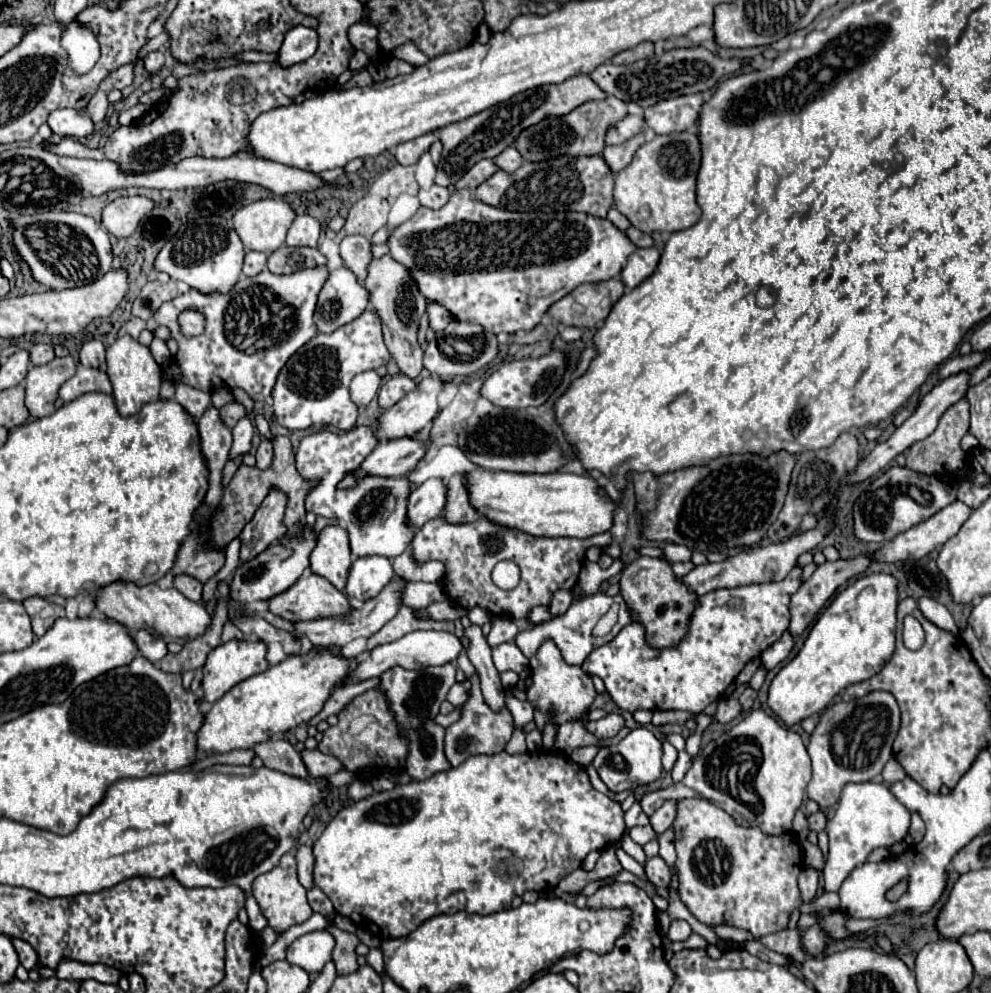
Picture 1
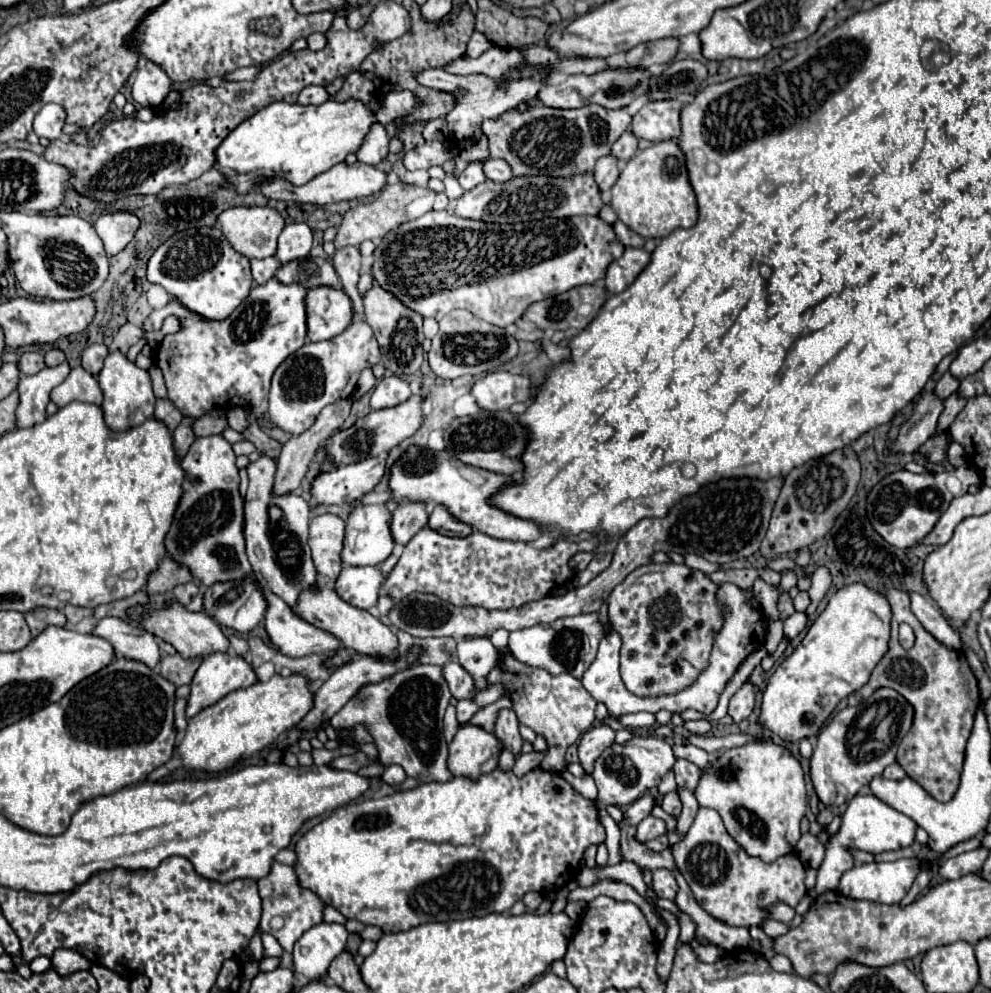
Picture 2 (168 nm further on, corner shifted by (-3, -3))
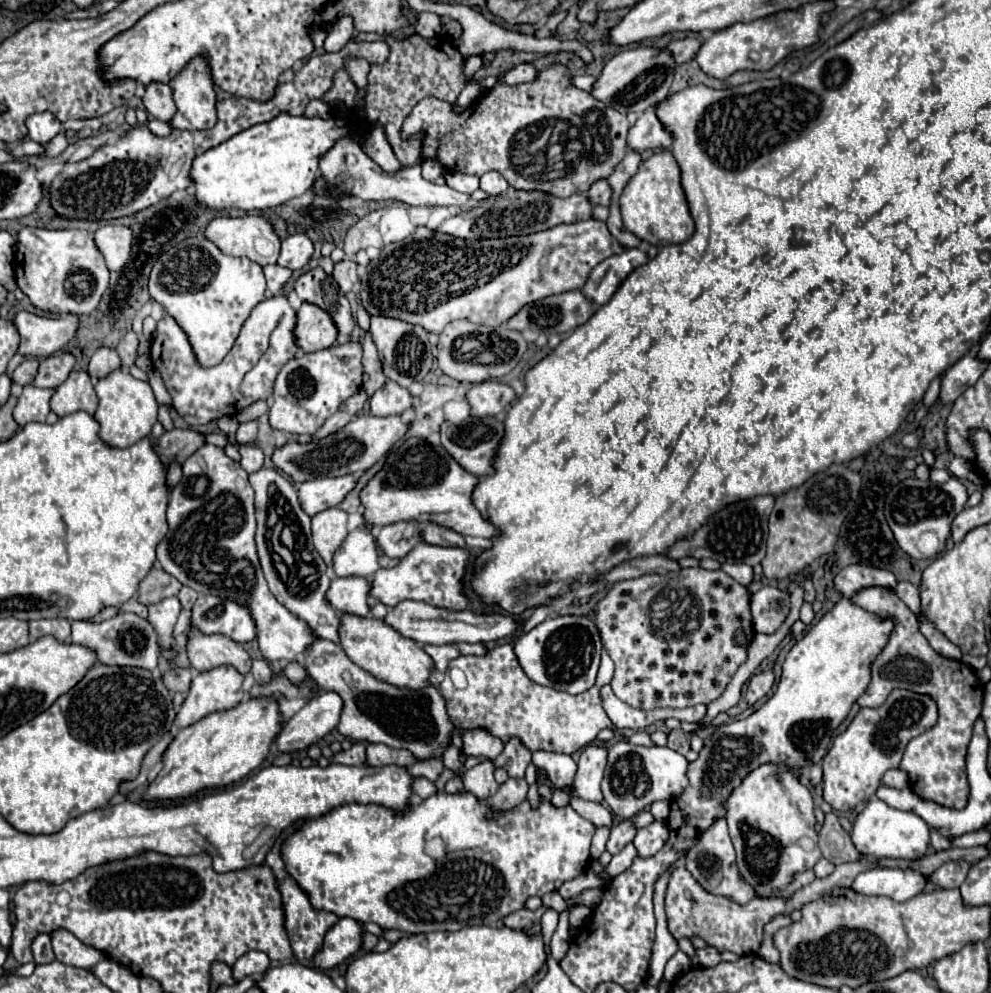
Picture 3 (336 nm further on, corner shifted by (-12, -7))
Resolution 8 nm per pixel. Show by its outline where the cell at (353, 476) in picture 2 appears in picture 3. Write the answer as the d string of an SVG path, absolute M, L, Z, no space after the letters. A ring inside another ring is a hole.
M352 475L344 477L326 477L326 479L312 479L298 487L298 501L300 507L312 517L326 507L336 507L350 489L354 489L356 479Z

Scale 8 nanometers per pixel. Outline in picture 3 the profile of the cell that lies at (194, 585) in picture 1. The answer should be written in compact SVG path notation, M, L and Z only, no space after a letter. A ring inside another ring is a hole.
M182 587L180 593L178 593L178 599L180 599L182 609L190 609L194 605L194 601L198 599L198 593L194 589L190 589L190 587Z

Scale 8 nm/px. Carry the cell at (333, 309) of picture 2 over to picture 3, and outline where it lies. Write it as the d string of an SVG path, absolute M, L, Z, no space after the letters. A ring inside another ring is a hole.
M302 303L302 307L296 311L294 341L308 353L332 347L336 343L336 327L330 323L330 315L326 315L326 311L320 307Z

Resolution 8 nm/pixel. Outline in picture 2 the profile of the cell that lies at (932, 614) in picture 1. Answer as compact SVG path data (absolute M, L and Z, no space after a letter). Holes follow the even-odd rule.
M911 593L911 609L915 617L921 621L921 625L941 643L947 647L953 647L955 651L961 651L961 635L959 631L945 619L941 609L929 599L919 593Z

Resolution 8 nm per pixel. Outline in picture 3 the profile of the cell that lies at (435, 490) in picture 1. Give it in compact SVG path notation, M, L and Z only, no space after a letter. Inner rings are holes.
M398 521L398 523L386 525L376 537L378 551L386 557L396 557L396 559L402 559L404 555L408 555L408 551L416 543L420 543L418 523L410 523L410 521Z

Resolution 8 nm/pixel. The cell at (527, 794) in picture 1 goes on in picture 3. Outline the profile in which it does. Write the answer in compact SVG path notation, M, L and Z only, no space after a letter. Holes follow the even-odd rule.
M438 793L432 795L430 799L426 799L422 805L412 807L410 811L406 811L404 815L396 815L386 807L378 807L378 805L360 805L360 803L352 803L352 805L342 805L336 807L332 811L328 811L326 815L318 817L318 819L310 819L306 821L296 833L288 835L286 841L282 843L282 861L286 865L286 873L298 883L298 887L308 895L310 905L316 911L330 911L338 917L352 917L360 923L368 923L374 921L378 923L382 929L398 929L404 933L428 933L428 931L458 931L464 927L474 927L474 925L488 925L488 927L498 927L502 923L502 919L518 909L524 907L524 901L528 897L542 897L548 891L556 891L560 889L560 885L568 879L578 877L580 873L584 873L590 865L590 839L594 835L596 827L586 821L584 817L580 817L570 805L556 809L550 805L550 801L540 801L540 807L536 811L530 809L528 801L520 803L514 809L508 809L500 815L492 813L478 801L474 799L474 795L470 793L458 793L458 795L448 795L448 793ZM440 837L444 841L446 853L442 859L432 859L430 855L424 853L424 843L428 839Z

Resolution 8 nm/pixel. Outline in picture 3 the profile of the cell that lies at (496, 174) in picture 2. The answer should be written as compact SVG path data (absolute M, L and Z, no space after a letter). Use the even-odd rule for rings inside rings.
M488 171L480 177L480 189L488 195L502 195L506 193L508 183L506 179L502 179L502 175L498 175L498 171Z

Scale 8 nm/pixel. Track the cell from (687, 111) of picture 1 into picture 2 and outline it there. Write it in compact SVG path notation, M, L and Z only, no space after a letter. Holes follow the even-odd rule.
M671 99L671 101L649 101L631 123L631 131L639 139L649 139L653 143L665 139L679 139L681 137L681 109L685 103Z

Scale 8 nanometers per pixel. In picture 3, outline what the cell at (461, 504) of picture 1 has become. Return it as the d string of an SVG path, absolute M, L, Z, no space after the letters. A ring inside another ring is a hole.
M426 523L422 527L422 541L428 543L428 545L438 545L438 547L466 547L464 539L456 533L456 531L450 531L446 527L438 527L436 523Z

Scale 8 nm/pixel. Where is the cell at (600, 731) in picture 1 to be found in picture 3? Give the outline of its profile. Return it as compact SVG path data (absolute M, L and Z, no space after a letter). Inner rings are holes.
M588 745L578 761L576 777L570 785L570 797L580 797L586 801L602 801L600 781L606 767L606 747L604 745Z

